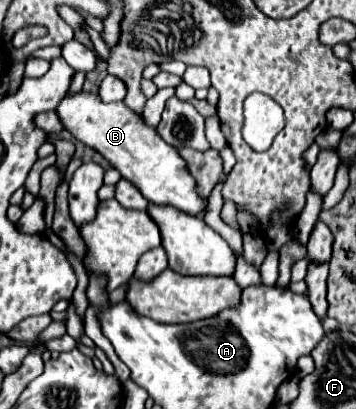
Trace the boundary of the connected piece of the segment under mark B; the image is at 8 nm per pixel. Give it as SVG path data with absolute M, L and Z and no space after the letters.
M81 90L79 94L67 94L59 102L55 112L61 118L63 128L69 130L73 138L97 150L113 168L121 172L125 180L135 184L149 202L161 206L169 204L187 214L205 212L207 202L197 196L195 180L191 178L191 174L187 174L185 162L179 152L163 142L157 130L153 126L147 126L143 116L127 108L125 102L105 104L101 102L99 94Z

